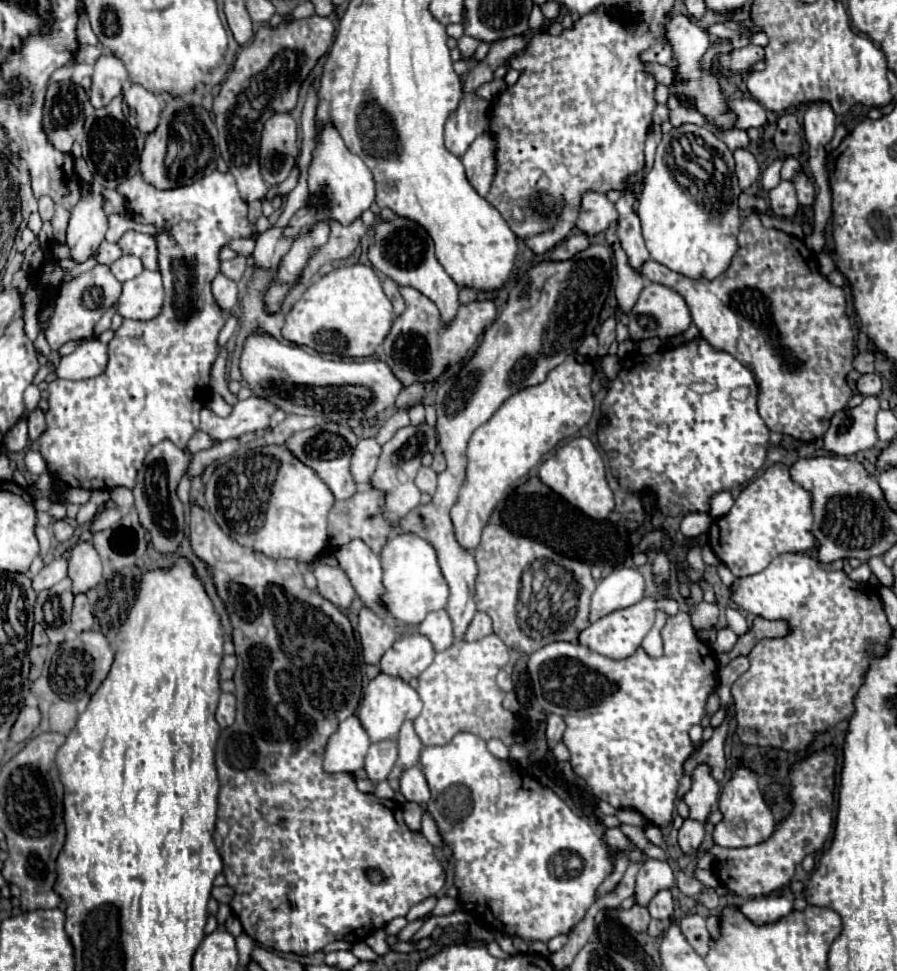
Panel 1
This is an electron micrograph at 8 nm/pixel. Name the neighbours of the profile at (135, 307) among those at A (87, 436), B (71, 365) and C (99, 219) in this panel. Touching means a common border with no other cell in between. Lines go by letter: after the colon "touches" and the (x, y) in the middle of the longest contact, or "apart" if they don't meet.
A: touches (161, 307)
B: apart
C: apart

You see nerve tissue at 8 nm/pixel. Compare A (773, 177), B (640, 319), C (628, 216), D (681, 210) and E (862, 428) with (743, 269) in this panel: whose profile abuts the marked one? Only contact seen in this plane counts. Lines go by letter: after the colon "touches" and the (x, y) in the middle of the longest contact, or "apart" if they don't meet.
A: apart
B: touches (678, 293)
C: touches (643, 263)
D: touches (703, 277)
E: touches (831, 419)

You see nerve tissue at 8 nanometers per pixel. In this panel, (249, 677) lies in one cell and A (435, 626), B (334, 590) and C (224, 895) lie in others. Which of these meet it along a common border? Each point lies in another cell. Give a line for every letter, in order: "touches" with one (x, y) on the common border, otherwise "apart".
A: apart
B: touches (330, 601)
C: touches (233, 893)

